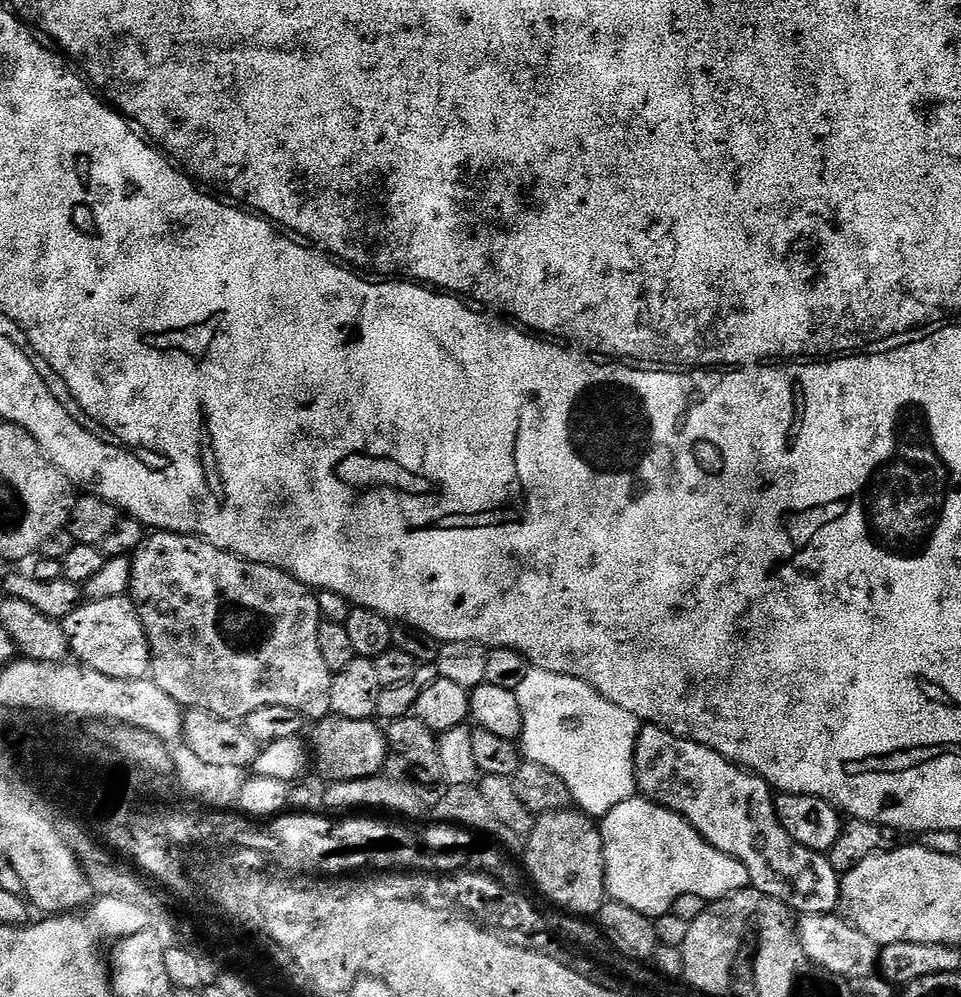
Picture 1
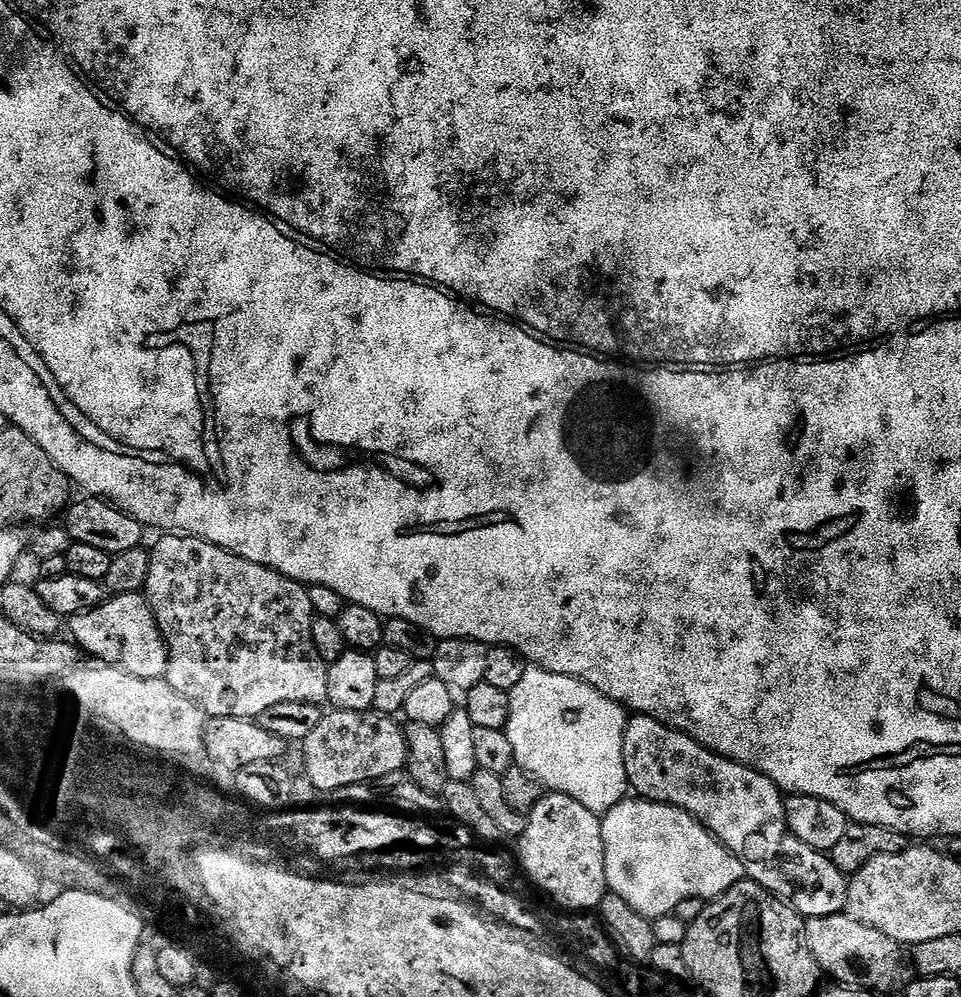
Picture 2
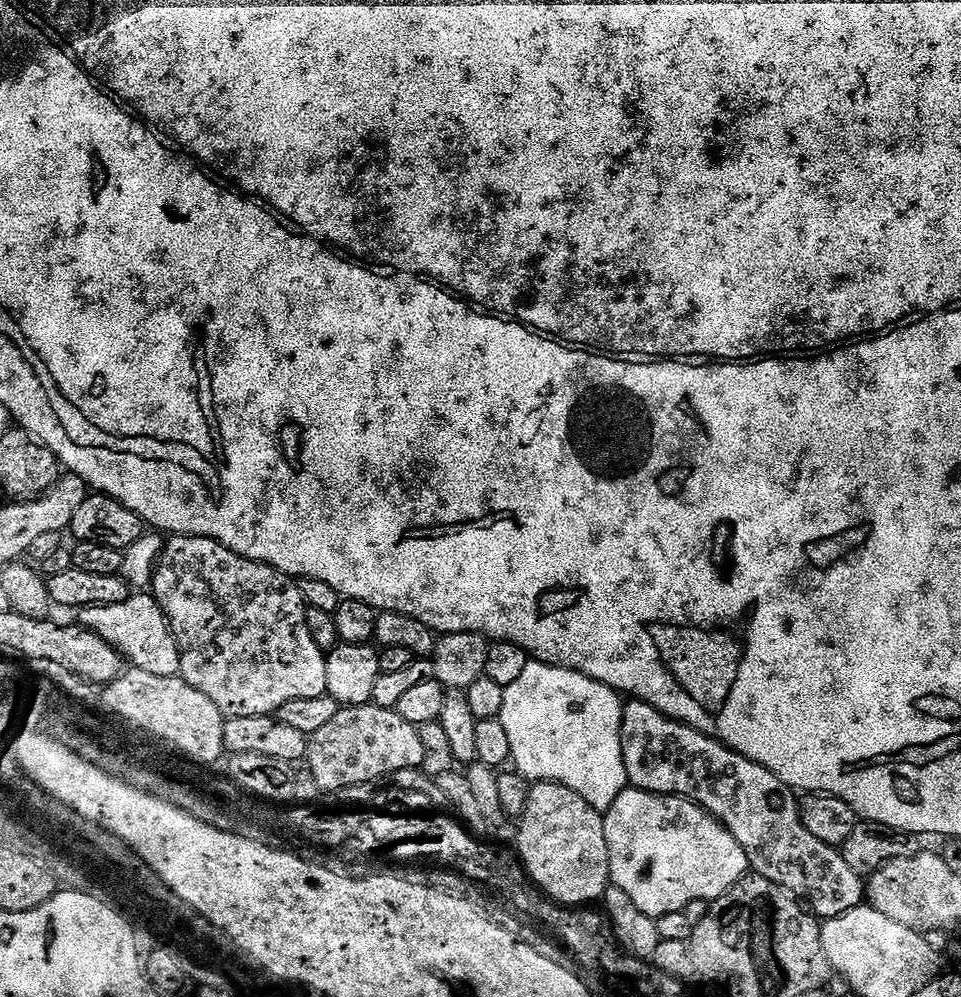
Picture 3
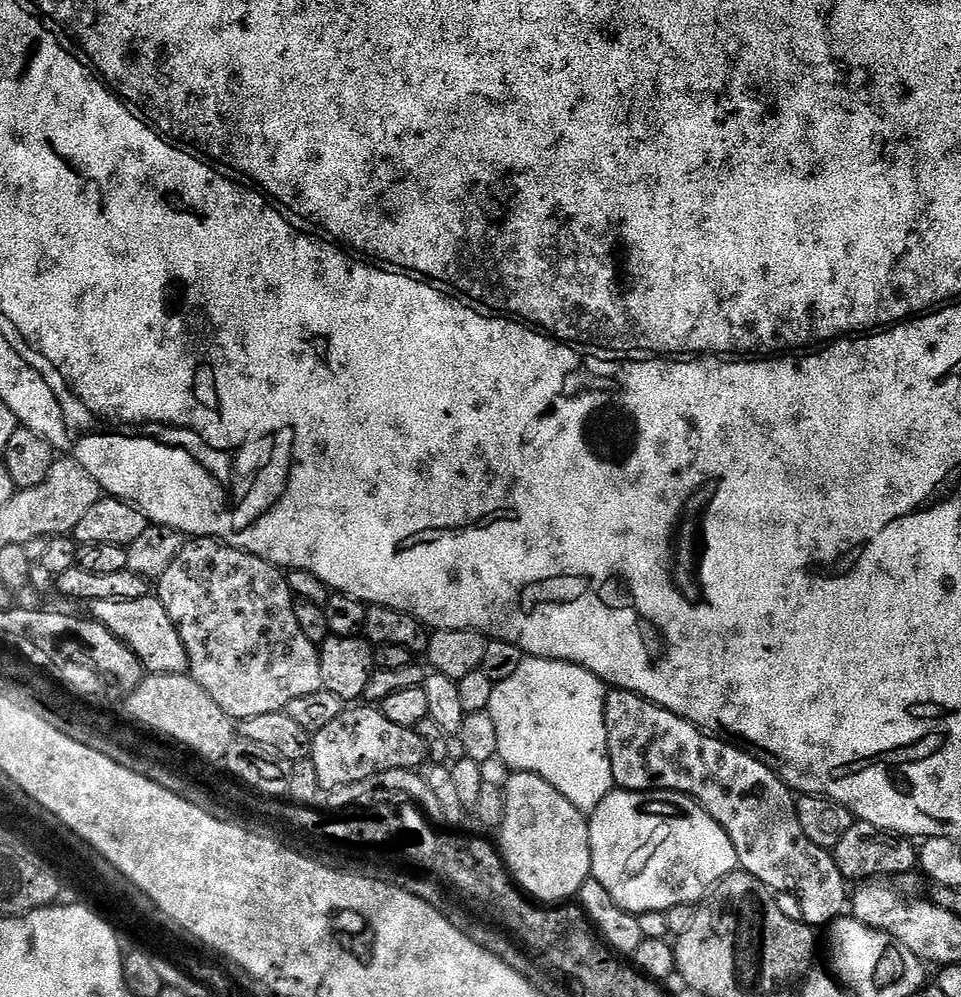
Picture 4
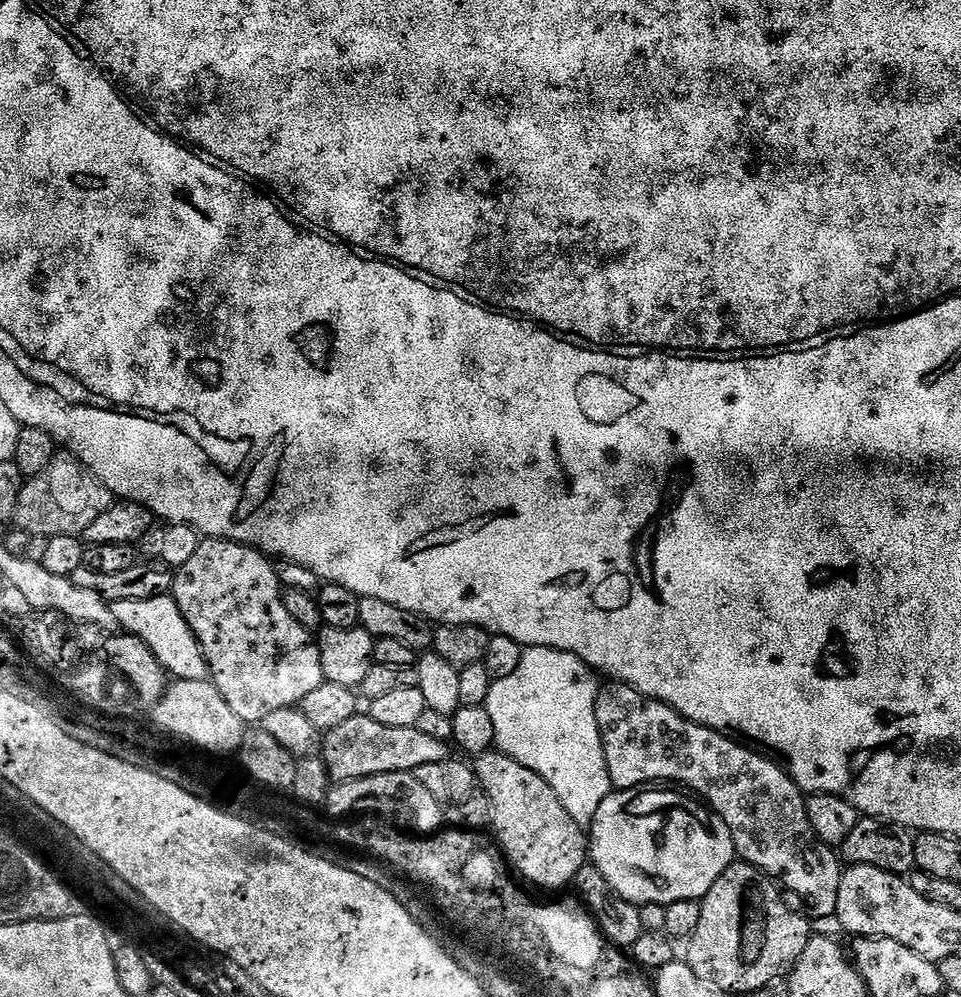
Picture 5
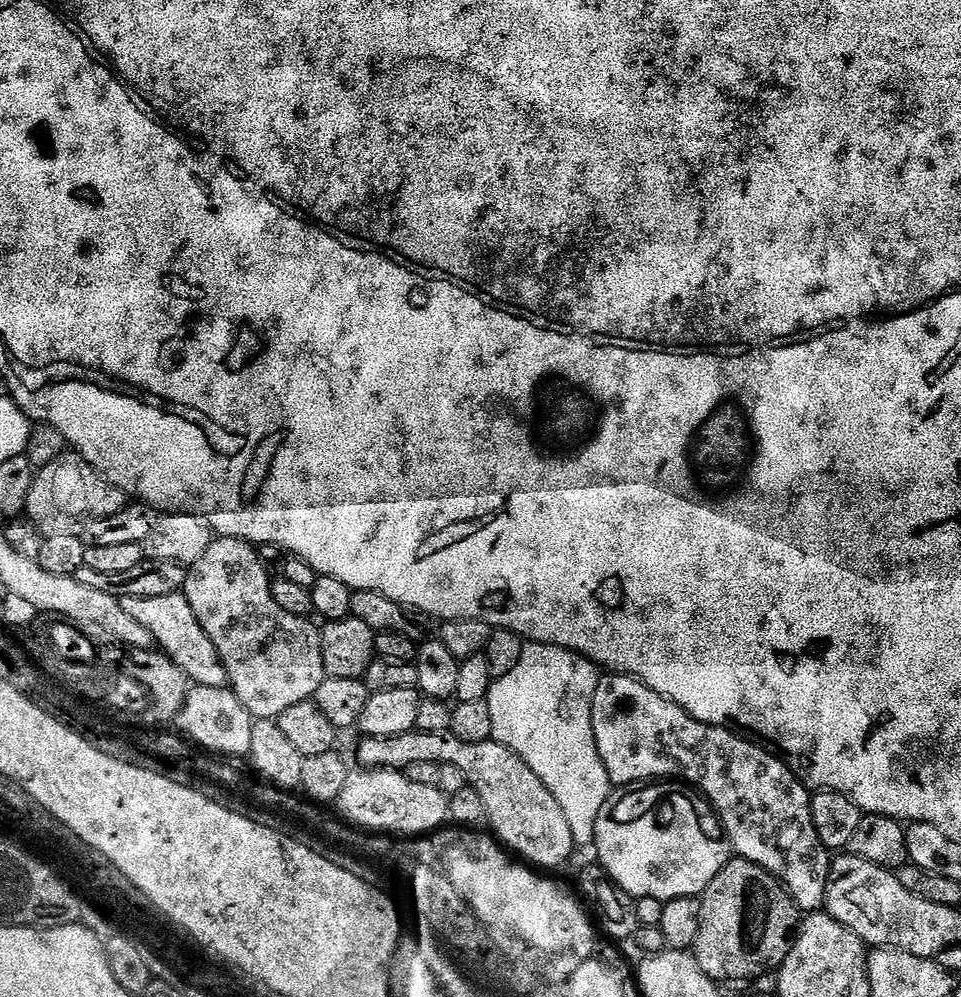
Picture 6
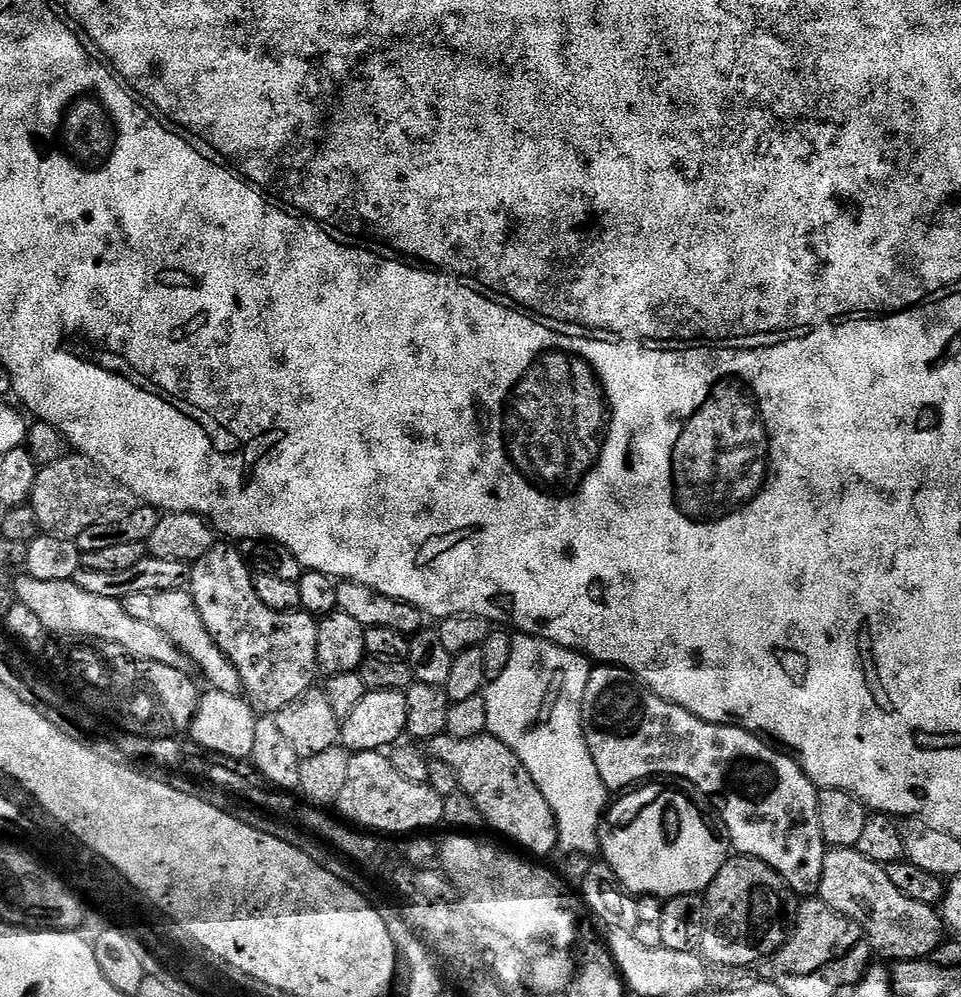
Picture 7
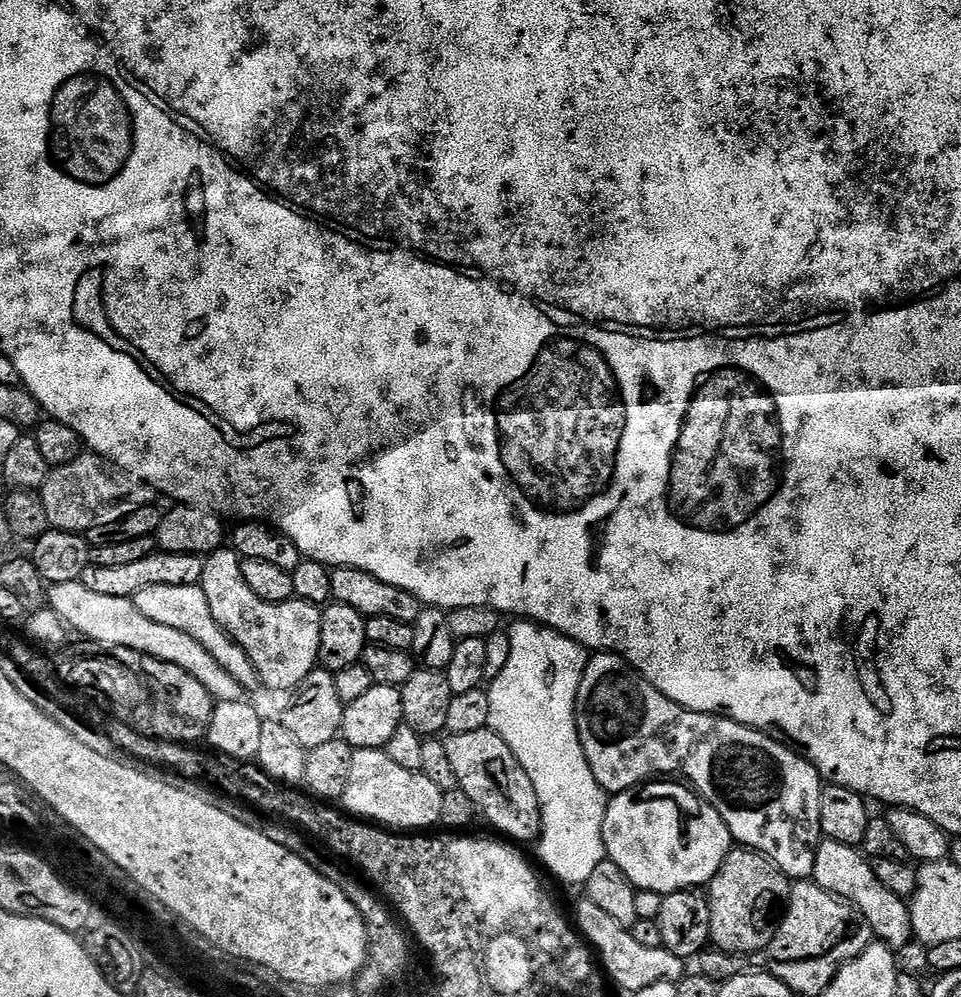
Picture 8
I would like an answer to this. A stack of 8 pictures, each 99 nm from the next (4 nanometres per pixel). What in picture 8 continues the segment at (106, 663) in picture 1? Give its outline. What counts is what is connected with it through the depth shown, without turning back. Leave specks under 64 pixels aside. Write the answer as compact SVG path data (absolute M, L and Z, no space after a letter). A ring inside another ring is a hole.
M199 584L194 586L146 586L146 590L138 590L136 596L131 597L134 606L138 606L139 612L158 622L162 626L170 626L174 630L182 630L182 634L190 634L194 642L199 642L210 655L214 662L231 674L234 682L238 682L244 688L245 693L261 691L260 675L254 670L254 662L242 650L242 646L234 643L228 635L214 622L214 614L210 611L210 602L206 602L206 594L200 589Z

